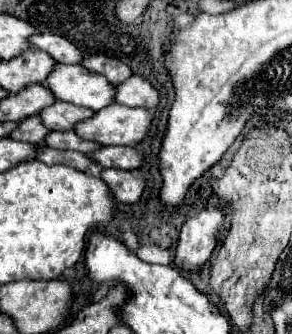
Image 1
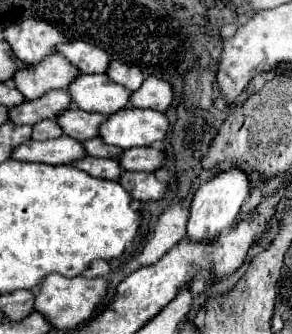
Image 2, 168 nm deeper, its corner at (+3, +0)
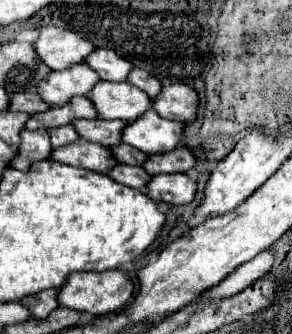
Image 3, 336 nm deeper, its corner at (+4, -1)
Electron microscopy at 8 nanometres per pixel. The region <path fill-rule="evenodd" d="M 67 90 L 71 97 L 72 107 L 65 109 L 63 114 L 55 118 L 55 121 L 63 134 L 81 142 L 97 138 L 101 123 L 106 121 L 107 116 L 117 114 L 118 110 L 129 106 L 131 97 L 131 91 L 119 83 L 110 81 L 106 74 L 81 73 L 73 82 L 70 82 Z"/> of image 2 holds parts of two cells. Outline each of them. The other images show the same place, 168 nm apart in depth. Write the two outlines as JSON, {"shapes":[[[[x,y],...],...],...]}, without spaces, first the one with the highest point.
{"shapes":[[[[81,73],[67,90],[75,107],[107,116],[129,106],[131,97],[131,91],[110,81],[106,74]]],[[[72,105],[71,108],[65,109],[63,114],[58,115],[55,121],[63,134],[82,142],[97,138],[101,123],[106,119],[107,115],[88,113]]]]}

